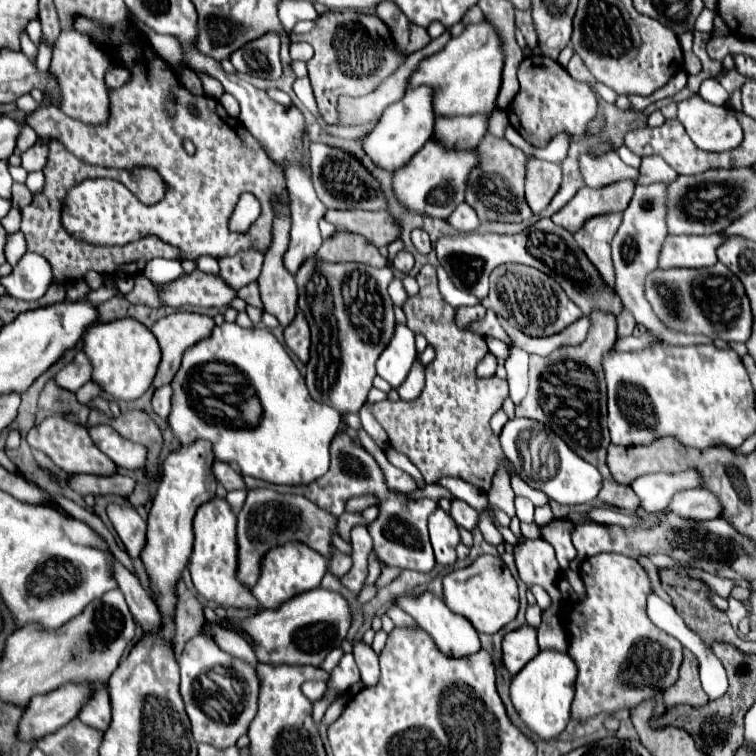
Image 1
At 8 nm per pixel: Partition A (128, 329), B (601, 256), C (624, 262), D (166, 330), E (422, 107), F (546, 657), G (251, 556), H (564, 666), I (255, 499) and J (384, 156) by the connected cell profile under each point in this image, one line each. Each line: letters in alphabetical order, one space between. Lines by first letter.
A
B
C
D
E J
F H
G I

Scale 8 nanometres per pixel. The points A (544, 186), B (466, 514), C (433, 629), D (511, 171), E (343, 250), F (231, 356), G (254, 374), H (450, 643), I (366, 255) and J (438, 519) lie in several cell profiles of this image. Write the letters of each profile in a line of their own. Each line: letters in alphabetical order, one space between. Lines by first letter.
A
B
C H
D
E I
F G
J

